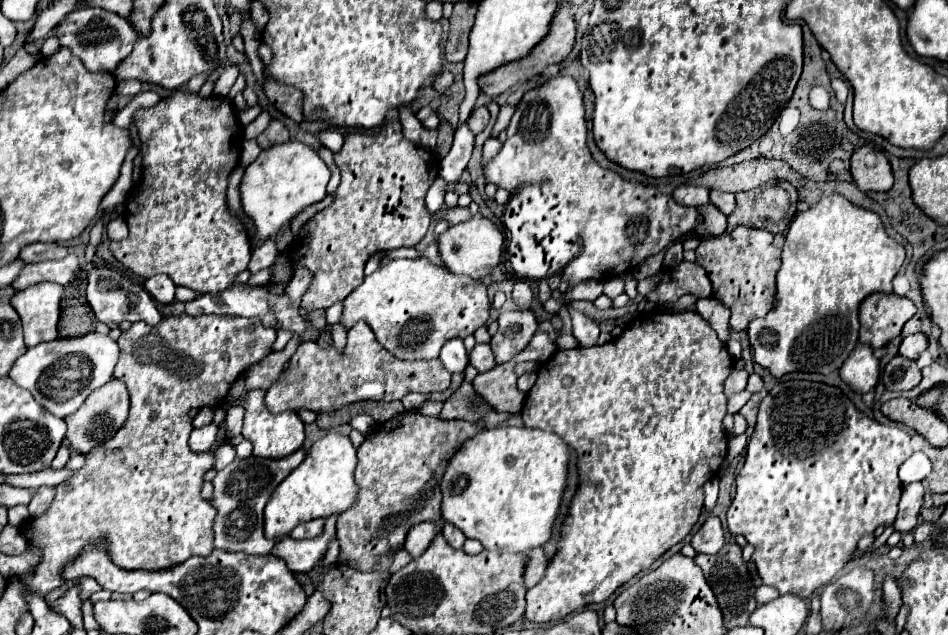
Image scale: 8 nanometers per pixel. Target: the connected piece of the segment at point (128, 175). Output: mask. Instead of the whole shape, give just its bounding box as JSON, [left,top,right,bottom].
[99,140,138,211]

